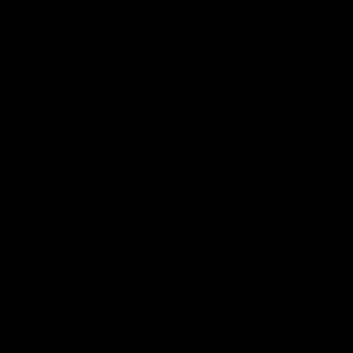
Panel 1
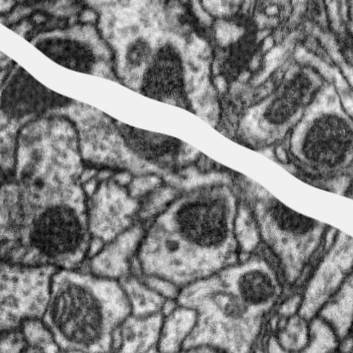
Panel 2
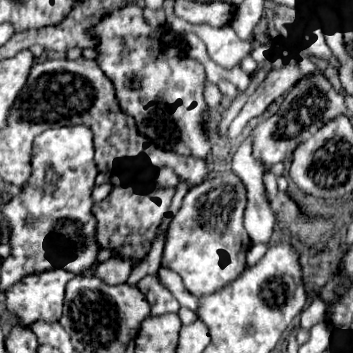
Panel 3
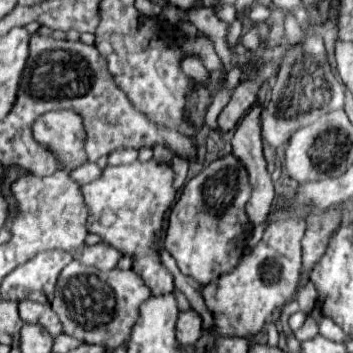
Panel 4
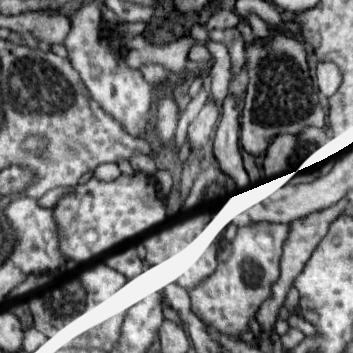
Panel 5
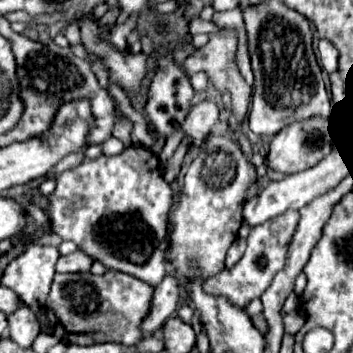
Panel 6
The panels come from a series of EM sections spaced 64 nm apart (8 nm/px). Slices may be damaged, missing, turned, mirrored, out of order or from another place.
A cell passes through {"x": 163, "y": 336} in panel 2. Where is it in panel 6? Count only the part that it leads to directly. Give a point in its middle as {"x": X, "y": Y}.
{"x": 179, "y": 339}

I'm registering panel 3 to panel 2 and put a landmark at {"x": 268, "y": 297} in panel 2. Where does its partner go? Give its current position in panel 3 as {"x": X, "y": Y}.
{"x": 286, "y": 306}

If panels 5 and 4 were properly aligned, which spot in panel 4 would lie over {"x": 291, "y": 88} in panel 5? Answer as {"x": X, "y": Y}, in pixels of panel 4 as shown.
{"x": 316, "y": 78}

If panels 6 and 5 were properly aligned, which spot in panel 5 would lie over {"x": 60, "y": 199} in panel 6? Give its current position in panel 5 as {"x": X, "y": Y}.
{"x": 55, "y": 217}

